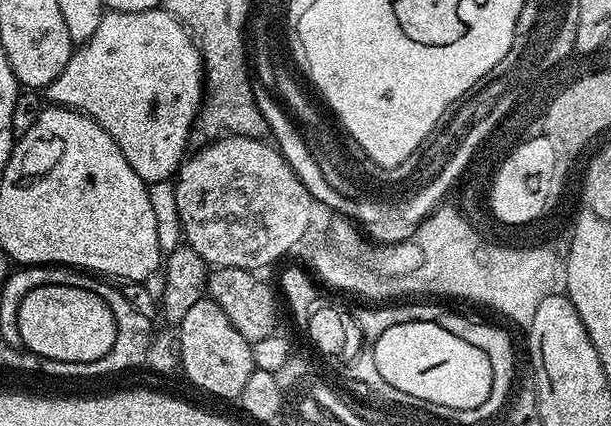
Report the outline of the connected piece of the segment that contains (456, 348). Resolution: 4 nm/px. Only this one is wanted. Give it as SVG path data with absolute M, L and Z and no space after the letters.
M426 322L407 323L387 329L373 345L372 362L387 373L394 387L405 387L405 393L422 395L423 401L453 403L453 407L473 407L489 391L489 363L481 351L465 347L461 339L430 329Z

